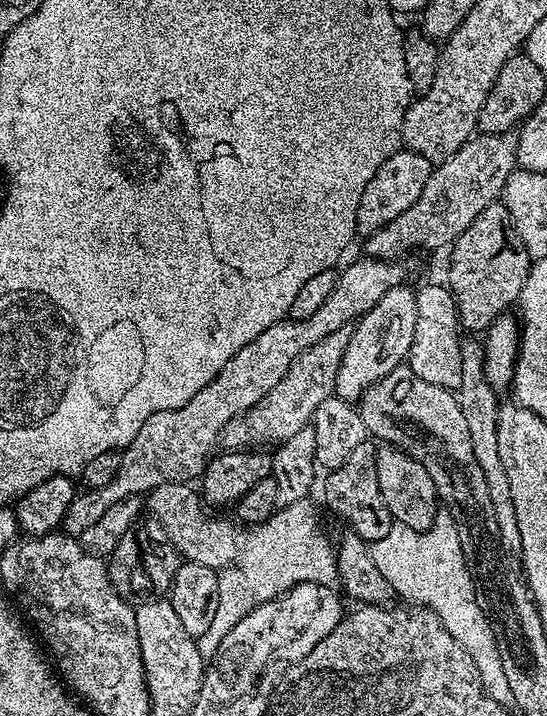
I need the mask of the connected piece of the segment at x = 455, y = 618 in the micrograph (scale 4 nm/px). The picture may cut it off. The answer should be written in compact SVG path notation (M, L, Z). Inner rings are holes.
M446 510L436 513L436 518L425 532L415 532L406 526L393 523L386 538L375 541L370 548L370 562L378 566L382 578L390 582L397 597L412 600L417 605L432 609L435 616L446 626L450 638L474 658L478 666L478 678L484 681L484 688L492 686L492 674L496 674L496 659L499 658L498 642L490 622L478 606L472 579L456 537L452 516Z

